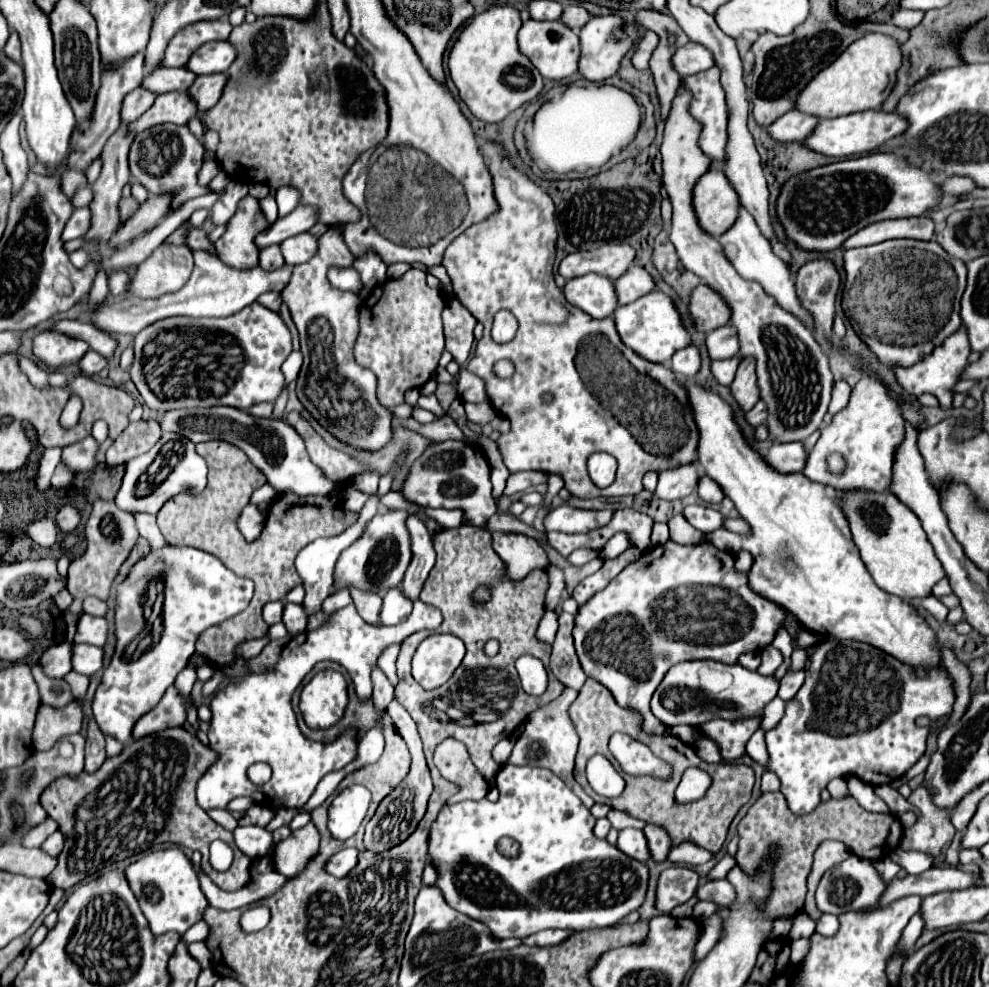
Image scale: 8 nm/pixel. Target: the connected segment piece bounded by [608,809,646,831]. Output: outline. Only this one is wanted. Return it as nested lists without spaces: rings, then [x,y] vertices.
[[[611,809],[608,813],[608,819],[611,824],[615,827],[616,830],[621,831],[625,828],[644,828],[646,824],[644,822],[640,822],[640,820],[636,820],[636,818],[632,818],[632,816],[628,816],[628,814],[624,814],[624,812],[619,810]]]

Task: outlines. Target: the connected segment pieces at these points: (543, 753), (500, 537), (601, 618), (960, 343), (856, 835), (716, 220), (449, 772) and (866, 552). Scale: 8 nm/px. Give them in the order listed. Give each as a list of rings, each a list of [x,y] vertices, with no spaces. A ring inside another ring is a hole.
[[[564,688],[564,692],[556,700],[552,700],[546,706],[534,710],[526,718],[526,728],[524,728],[522,736],[518,738],[518,742],[516,742],[516,746],[514,746],[506,764],[538,766],[538,768],[552,770],[558,778],[562,778],[572,788],[572,792],[582,800],[582,804],[586,808],[590,808],[594,804],[594,800],[580,788],[580,784],[572,776],[574,756],[576,756],[576,748],[578,748],[578,734],[576,734],[576,730],[572,730],[572,722],[568,722],[568,706],[574,702],[576,696],[578,696],[576,690]]]
[[[492,532],[494,534],[494,550],[508,568],[508,576],[512,580],[520,580],[524,578],[530,570],[534,568],[546,568],[548,566],[548,558],[544,548],[528,538],[528,536],[508,536],[508,534],[500,534],[500,532]]]
[[[666,542],[662,546],[654,546],[650,548],[650,552],[644,552],[640,560],[632,562],[630,566],[626,566],[604,590],[596,592],[586,604],[582,604],[578,608],[578,614],[574,618],[574,644],[576,644],[576,652],[578,652],[578,658],[580,658],[580,664],[586,672],[586,676],[598,680],[600,684],[604,684],[616,698],[616,702],[620,706],[632,706],[636,710],[640,710],[640,714],[644,716],[644,730],[648,734],[666,734],[666,726],[654,718],[654,714],[650,712],[650,698],[656,690],[656,686],[662,682],[664,674],[668,672],[670,666],[678,664],[678,662],[684,662],[684,660],[704,660],[704,658],[710,658],[710,660],[720,660],[720,662],[726,662],[726,664],[734,664],[736,658],[742,654],[742,652],[748,652],[748,650],[754,650],[754,652],[760,652],[764,650],[766,646],[772,644],[772,640],[776,638],[776,632],[784,626],[784,620],[786,620],[786,614],[784,614],[784,608],[758,596],[754,590],[750,590],[748,586],[748,576],[742,574],[742,572],[736,572],[734,570],[734,558],[732,554],[726,554],[726,552],[720,552],[716,546],[712,546],[710,542],[702,542],[702,544],[694,544],[694,546],[680,546],[680,544],[674,544],[674,542]]]
[[[964,326],[958,330],[958,334],[952,334],[950,338],[944,340],[944,344],[940,348],[936,348],[932,354],[928,354],[926,358],[920,360],[918,366],[912,368],[894,368],[894,374],[898,378],[898,382],[910,392],[910,394],[924,394],[930,392],[938,398],[940,408],[946,410],[952,406],[952,386],[958,382],[962,368],[968,364],[968,354],[970,354],[970,346],[968,346],[968,338],[964,336]]]
[[[782,792],[762,794],[746,812],[746,816],[738,824],[738,852],[736,862],[742,870],[754,872],[764,860],[764,850],[772,844],[780,846],[782,856],[774,866],[774,894],[762,906],[762,912],[774,918],[782,918],[782,914],[790,914],[790,910],[800,910],[806,898],[806,880],[812,870],[812,856],[816,848],[824,840],[844,842],[856,856],[866,860],[876,860],[888,856],[900,842],[902,826],[892,814],[872,814],[864,810],[852,796],[830,798],[828,802],[820,802],[814,812],[798,816],[788,808],[788,802]],[[892,832],[892,842],[890,842]]]
[[[708,170],[708,174],[700,176],[692,190],[692,208],[698,218],[700,228],[718,238],[736,222],[740,202],[736,200],[736,192],[728,178],[722,172]]]
[[[452,738],[444,740],[434,752],[434,764],[446,780],[460,788],[458,794],[448,800],[450,804],[462,800],[480,800],[486,796],[488,782],[472,764],[468,750],[462,742],[456,742]]]
[[[856,490],[840,496],[862,562],[866,564],[876,586],[888,594],[908,598],[908,600],[930,596],[932,586],[938,580],[942,580],[946,574],[932,550],[932,544],[928,542],[920,526],[918,516],[908,506],[904,506],[894,494]]]

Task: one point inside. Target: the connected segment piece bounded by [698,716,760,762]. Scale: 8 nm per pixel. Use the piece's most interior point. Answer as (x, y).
(731, 737)

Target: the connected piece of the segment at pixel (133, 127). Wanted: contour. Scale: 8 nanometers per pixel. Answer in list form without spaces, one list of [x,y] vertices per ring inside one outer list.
[[[186,92],[162,94],[156,102],[144,112],[138,120],[128,124],[128,134],[140,134],[158,124],[186,124],[192,116],[196,116],[196,104],[188,100]]]

